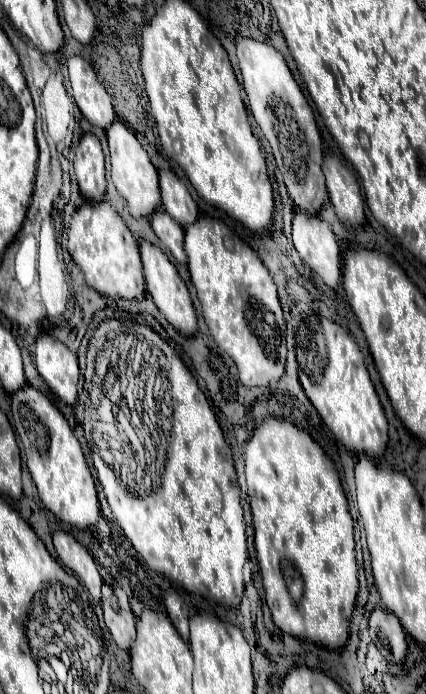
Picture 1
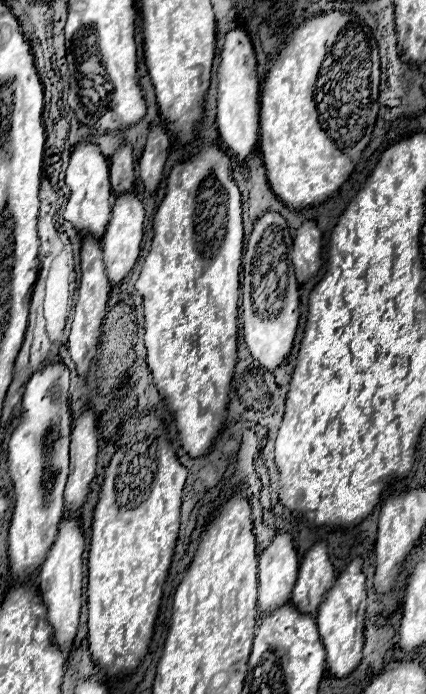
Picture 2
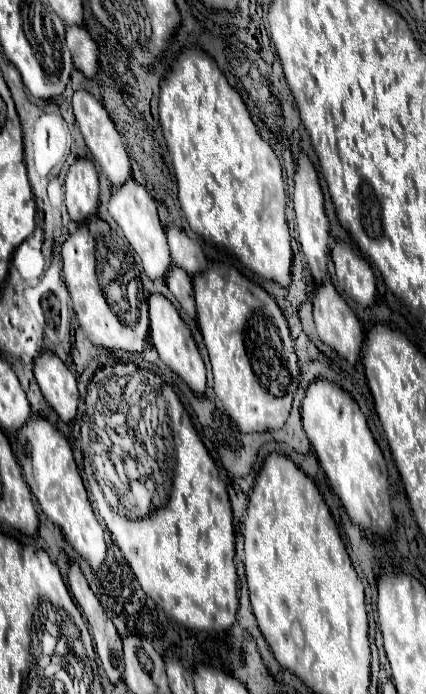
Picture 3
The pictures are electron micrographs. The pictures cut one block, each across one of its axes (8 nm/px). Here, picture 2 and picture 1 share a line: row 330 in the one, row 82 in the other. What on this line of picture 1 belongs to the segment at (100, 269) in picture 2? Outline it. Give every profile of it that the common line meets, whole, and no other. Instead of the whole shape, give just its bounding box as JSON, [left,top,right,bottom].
[68,56,116,130]

